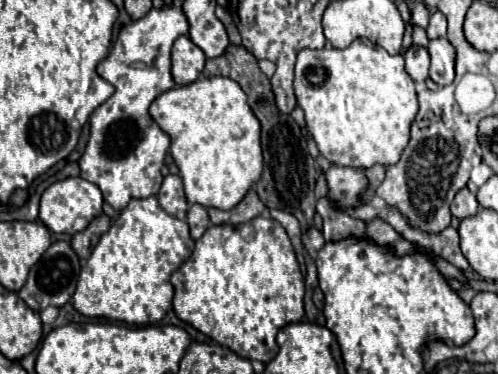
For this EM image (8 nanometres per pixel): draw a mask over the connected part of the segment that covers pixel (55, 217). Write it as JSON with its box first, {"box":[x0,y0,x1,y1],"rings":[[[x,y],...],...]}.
{"box":[40,178,102,234],"rings":[[[66,178],[50,188],[40,198],[40,220],[56,234],[76,234],[84,230],[96,216],[102,214],[102,192],[96,184],[84,178]]]}

